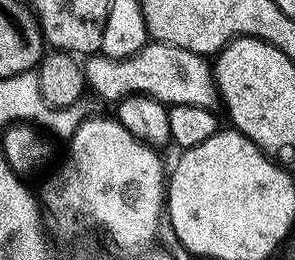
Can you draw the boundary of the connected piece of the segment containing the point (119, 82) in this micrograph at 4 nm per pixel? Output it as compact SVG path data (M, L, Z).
M157 40L146 43L139 53L125 59L107 58L94 53L84 60L81 68L90 92L93 91L99 98L110 103L116 103L128 95L143 94L168 107L179 104L211 109L219 99L211 65L206 56Z

